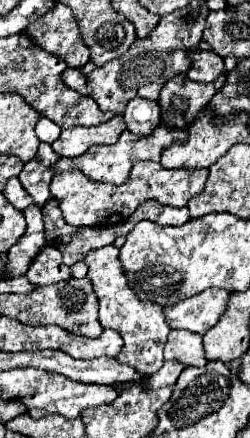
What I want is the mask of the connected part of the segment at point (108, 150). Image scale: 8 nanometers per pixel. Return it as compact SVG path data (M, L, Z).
M160 123L154 129L152 135L138 137L138 135L132 135L128 129L124 129L120 139L114 145L92 145L86 153L78 155L78 157L72 157L72 159L62 157L56 165L52 165L52 169L54 169L54 173L62 173L62 171L68 171L68 169L80 169L82 173L86 173L94 181L122 185L128 179L130 169L134 167L134 163L138 163L142 159L160 159L162 149L166 149L168 143L174 141L174 139L186 139L186 131L174 131L174 129L168 129L166 125Z

